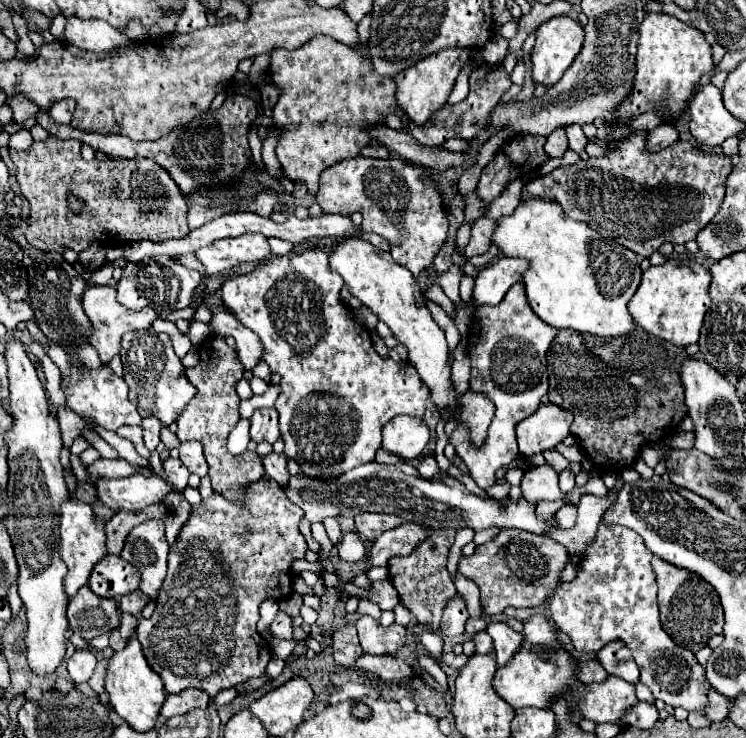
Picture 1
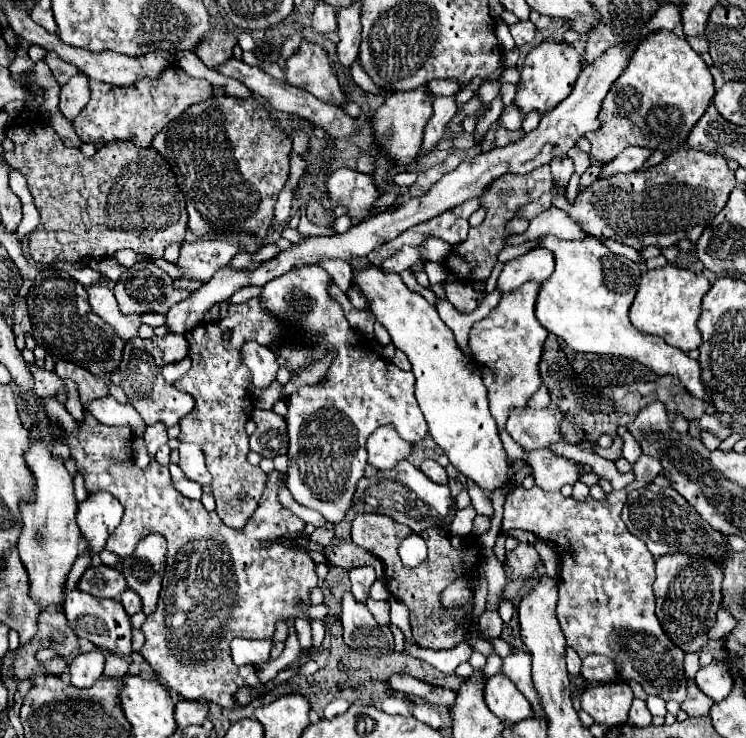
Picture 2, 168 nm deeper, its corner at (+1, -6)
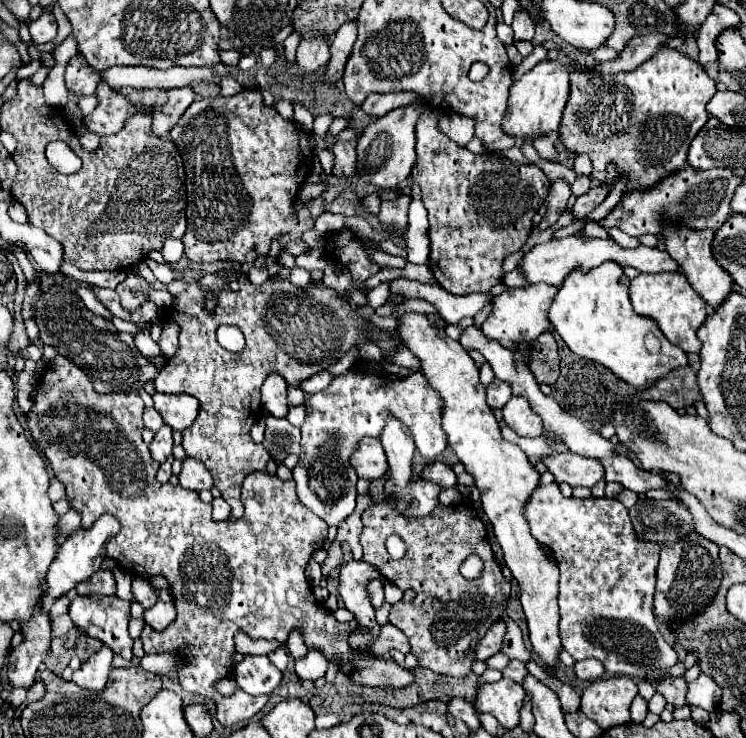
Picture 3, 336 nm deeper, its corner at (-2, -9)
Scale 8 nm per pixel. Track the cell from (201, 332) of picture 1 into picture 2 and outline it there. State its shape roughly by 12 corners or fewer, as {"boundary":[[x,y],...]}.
{"boundary":[[183,334],[131,338],[121,386],[145,424],[179,424],[195,406],[161,376],[189,354]]}

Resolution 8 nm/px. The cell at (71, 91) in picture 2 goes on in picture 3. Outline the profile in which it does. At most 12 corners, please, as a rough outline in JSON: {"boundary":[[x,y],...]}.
{"boundary":[[80,53],[66,65],[72,95],[92,95],[102,71],[92,69]]}

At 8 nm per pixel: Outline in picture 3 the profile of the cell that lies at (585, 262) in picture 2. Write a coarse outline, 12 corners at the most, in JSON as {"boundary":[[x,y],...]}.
{"boundary":[[612,261],[574,271],[548,317],[636,389],[686,367]]}

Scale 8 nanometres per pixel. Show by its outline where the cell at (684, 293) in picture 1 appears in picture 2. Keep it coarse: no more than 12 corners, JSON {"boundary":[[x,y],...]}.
{"boundary":[[675,264],[647,270],[631,324],[683,352],[711,284]]}

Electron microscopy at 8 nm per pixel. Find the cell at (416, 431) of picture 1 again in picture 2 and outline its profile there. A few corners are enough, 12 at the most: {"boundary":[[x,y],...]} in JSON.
{"boundary":[[393,426],[367,440],[369,464],[389,470],[411,456],[413,444]]}

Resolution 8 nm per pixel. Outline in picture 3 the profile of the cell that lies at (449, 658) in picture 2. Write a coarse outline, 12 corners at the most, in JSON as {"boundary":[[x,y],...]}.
{"boundary":[[494,623],[476,649],[478,661],[496,655],[504,645],[506,623]]}

